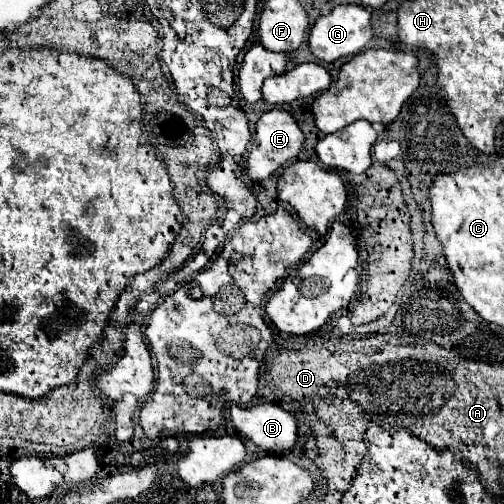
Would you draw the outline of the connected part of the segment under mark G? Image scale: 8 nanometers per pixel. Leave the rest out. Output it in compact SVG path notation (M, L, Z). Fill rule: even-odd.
M340 4L332 8L330 14L320 16L308 34L308 46L310 52L322 60L322 62L334 62L338 58L354 56L358 54L372 38L372 26L370 26L370 12L358 4Z

